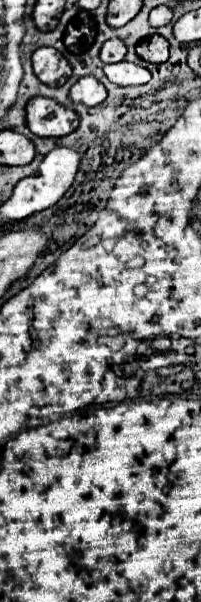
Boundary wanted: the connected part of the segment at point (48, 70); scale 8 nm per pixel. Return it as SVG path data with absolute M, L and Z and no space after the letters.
M38 48L32 54L32 64L34 74L46 86L62 86L72 74L68 60L54 48Z

